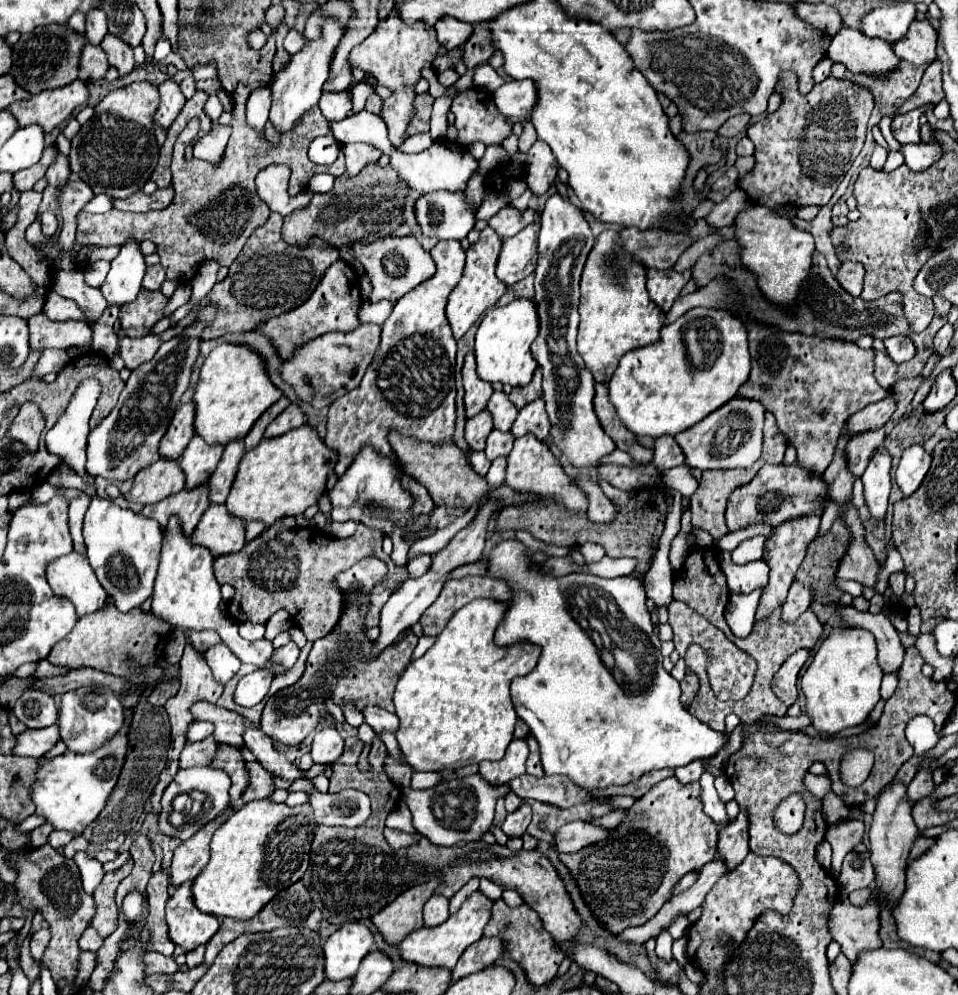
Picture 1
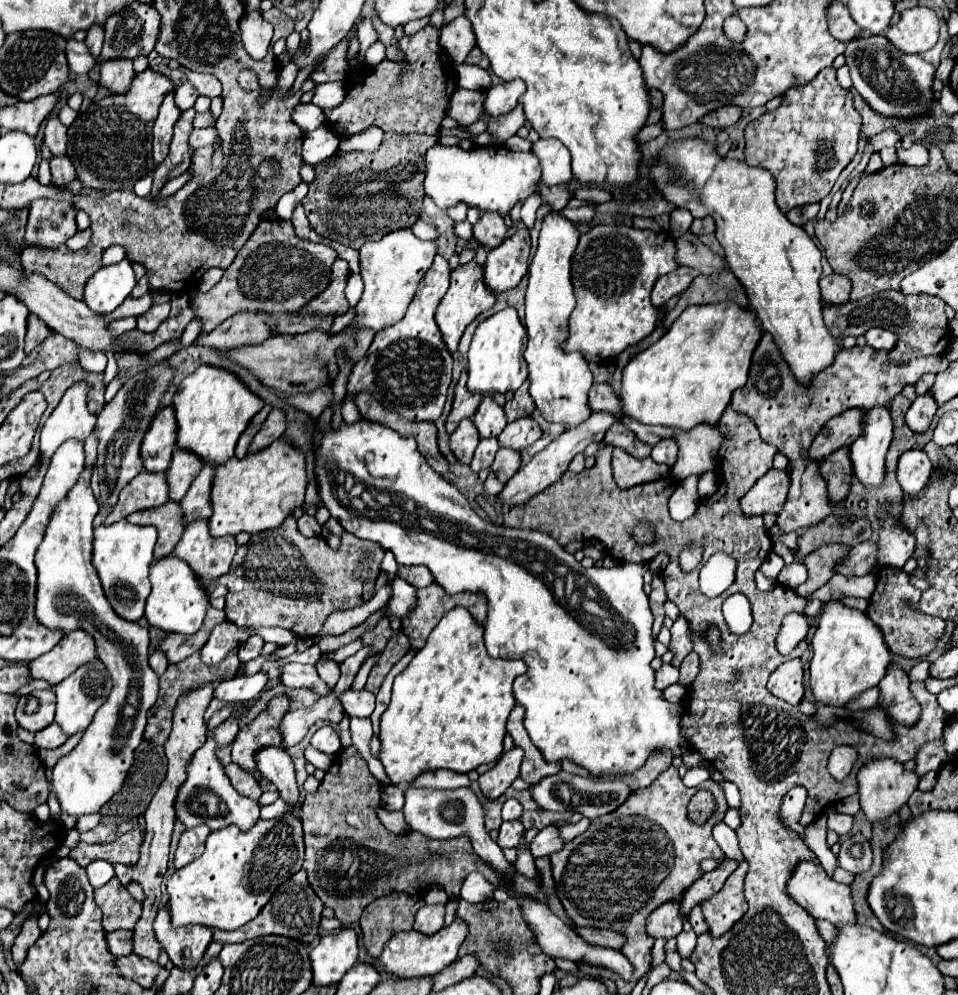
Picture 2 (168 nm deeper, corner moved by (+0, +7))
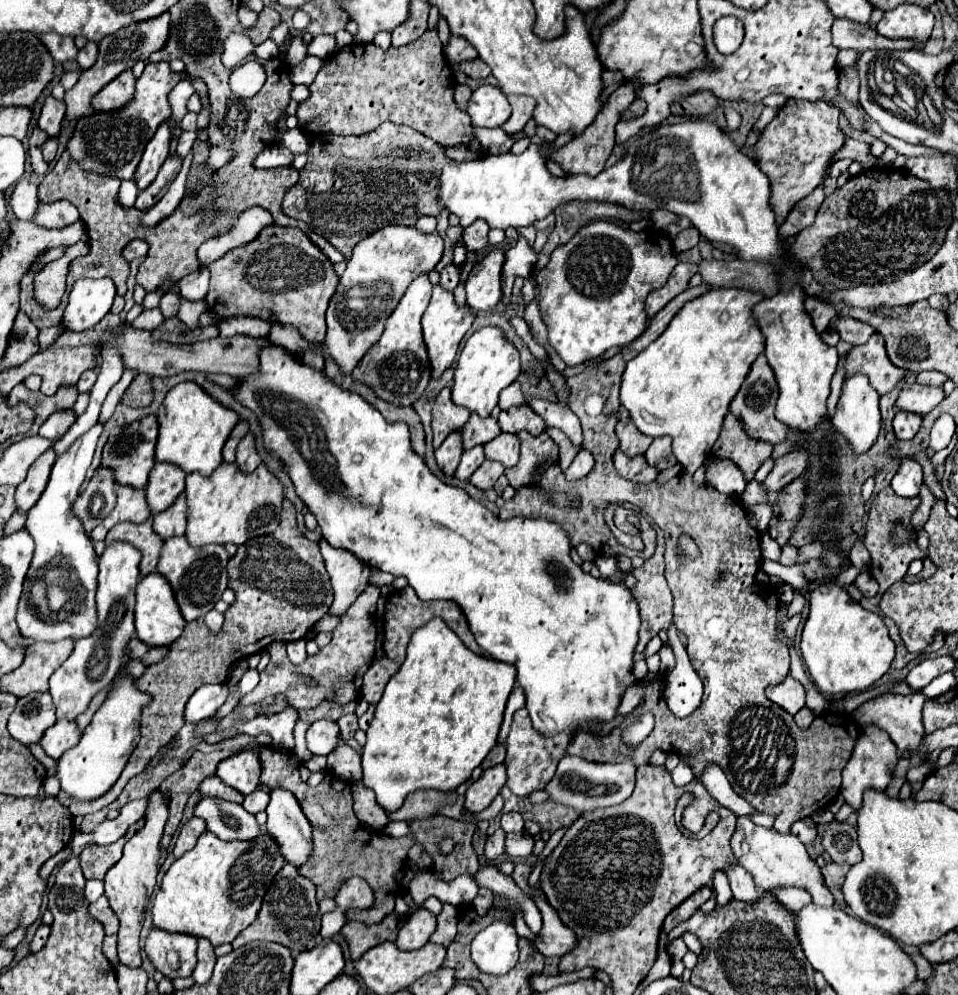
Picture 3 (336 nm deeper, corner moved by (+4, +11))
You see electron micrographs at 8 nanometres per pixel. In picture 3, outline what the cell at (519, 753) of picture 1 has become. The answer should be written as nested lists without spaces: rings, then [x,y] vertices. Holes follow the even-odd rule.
[[[503,763],[485,769],[483,775],[477,781],[473,781],[467,789],[465,809],[471,811],[471,813],[479,813],[485,807],[489,807],[489,803],[501,791],[505,781],[507,781],[507,769],[505,769]]]

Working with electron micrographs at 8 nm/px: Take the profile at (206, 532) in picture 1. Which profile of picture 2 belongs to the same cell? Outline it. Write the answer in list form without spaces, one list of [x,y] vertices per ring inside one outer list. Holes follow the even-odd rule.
[[[195,521],[185,527],[173,555],[193,567],[201,587],[211,593],[215,579],[227,575],[235,551],[235,537],[213,539],[209,535],[207,521]]]

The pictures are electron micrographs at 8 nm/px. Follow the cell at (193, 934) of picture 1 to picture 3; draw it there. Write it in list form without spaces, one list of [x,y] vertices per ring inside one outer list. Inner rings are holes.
[[[155,927],[145,939],[145,953],[165,977],[191,977],[197,965],[197,939]]]

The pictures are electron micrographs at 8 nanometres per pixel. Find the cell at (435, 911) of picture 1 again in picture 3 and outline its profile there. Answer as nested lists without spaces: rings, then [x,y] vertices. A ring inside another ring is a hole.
[[[419,907],[417,911],[413,911],[409,915],[409,919],[401,927],[395,943],[401,949],[419,949],[429,941],[435,927],[437,927],[437,917],[431,911],[427,911],[425,907]]]

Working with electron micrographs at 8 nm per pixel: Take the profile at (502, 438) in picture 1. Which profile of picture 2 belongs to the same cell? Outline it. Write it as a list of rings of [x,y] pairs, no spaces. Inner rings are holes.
[[[495,437],[479,441],[479,445],[477,445],[477,449],[475,449],[475,457],[473,457],[473,461],[471,461],[471,469],[473,469],[475,473],[479,473],[483,467],[491,467],[497,449],[499,449],[499,445],[497,445],[497,439],[495,439]]]

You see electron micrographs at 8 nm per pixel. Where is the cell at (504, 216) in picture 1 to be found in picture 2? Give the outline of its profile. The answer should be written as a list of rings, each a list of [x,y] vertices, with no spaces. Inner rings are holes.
[[[483,213],[473,225],[473,237],[487,249],[495,249],[507,235],[507,225],[499,213]]]

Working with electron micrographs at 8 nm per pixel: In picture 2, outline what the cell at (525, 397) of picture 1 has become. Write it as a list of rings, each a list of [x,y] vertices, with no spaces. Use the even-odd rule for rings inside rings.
[[[525,381],[525,383],[515,391],[513,399],[505,403],[505,415],[507,415],[509,423],[511,423],[511,421],[515,421],[515,419],[529,417],[529,415],[533,413],[533,409],[535,409],[535,405],[533,405],[533,399],[531,399],[531,395],[529,395],[529,383]]]

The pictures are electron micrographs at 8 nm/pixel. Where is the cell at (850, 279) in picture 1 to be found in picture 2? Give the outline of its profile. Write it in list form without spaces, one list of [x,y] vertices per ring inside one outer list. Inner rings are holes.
[[[831,273],[829,277],[821,279],[819,287],[821,287],[823,303],[827,303],[827,305],[843,305],[843,303],[849,301],[851,283],[849,283],[849,279],[843,277],[843,275]]]

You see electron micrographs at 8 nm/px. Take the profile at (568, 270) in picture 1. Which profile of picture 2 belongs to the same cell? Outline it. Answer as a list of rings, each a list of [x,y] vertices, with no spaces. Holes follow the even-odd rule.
[[[553,211],[543,219],[539,247],[529,267],[529,287],[525,297],[525,327],[529,343],[523,357],[529,369],[529,393],[543,419],[563,425],[583,423],[591,415],[591,409],[587,407],[587,391],[593,385],[593,377],[587,361],[581,353],[565,353],[561,349],[561,343],[567,337],[567,319],[575,309],[575,295],[571,285],[571,255],[577,247],[577,241],[579,231],[575,223]]]

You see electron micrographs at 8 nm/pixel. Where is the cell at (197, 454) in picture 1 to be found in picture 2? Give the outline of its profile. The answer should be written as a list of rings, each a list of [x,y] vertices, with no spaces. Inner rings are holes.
[[[175,449],[171,465],[165,471],[167,485],[169,485],[169,499],[181,501],[201,469],[203,469],[203,461],[197,455],[191,455],[189,451]]]

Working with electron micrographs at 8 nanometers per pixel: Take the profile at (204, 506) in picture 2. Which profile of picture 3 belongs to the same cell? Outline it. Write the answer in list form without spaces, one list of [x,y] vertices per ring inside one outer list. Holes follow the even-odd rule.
[[[181,493],[169,509],[165,509],[163,513],[157,513],[157,517],[153,517],[153,527],[163,539],[185,533],[185,529],[187,529],[187,499],[185,499],[185,493]]]

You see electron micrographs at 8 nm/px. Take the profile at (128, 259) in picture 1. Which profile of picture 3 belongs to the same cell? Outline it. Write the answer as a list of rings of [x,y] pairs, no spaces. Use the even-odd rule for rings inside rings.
[[[111,277],[101,279],[79,279],[71,293],[65,309],[65,323],[69,331],[93,329],[111,309],[115,299],[115,283]]]

